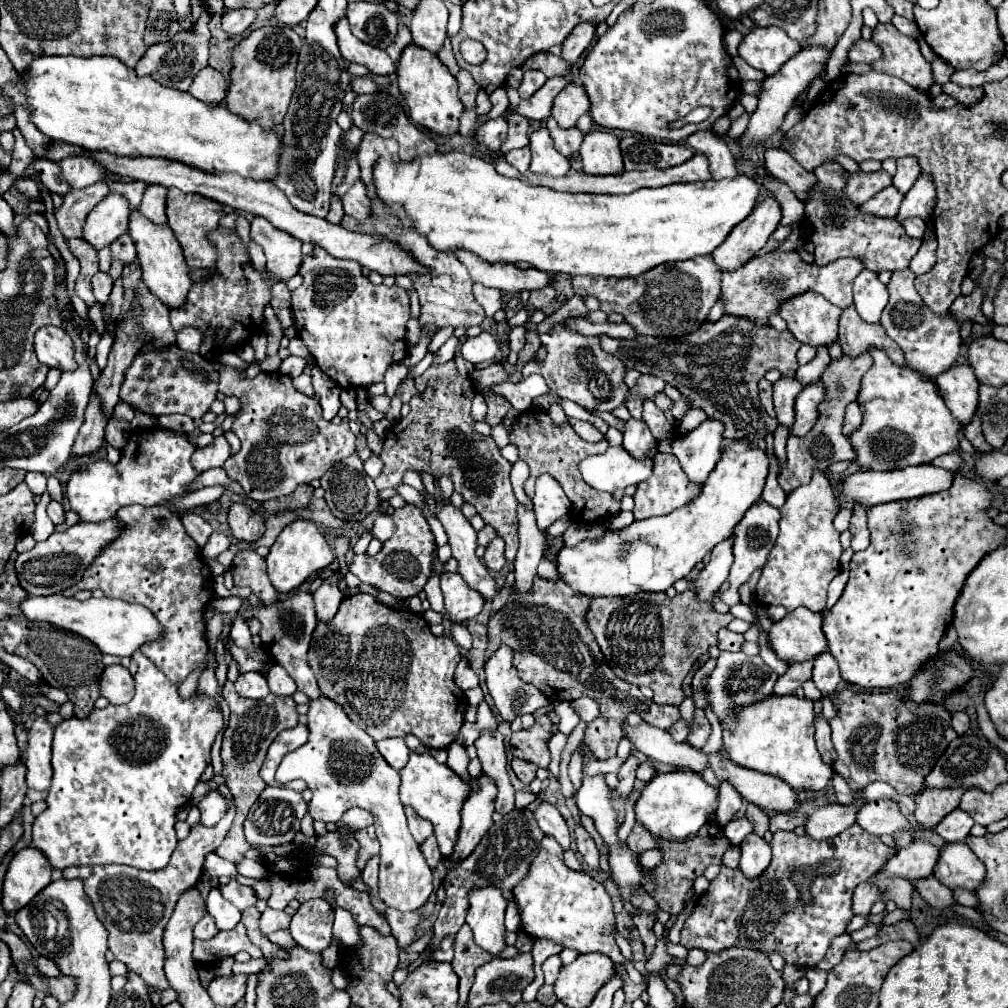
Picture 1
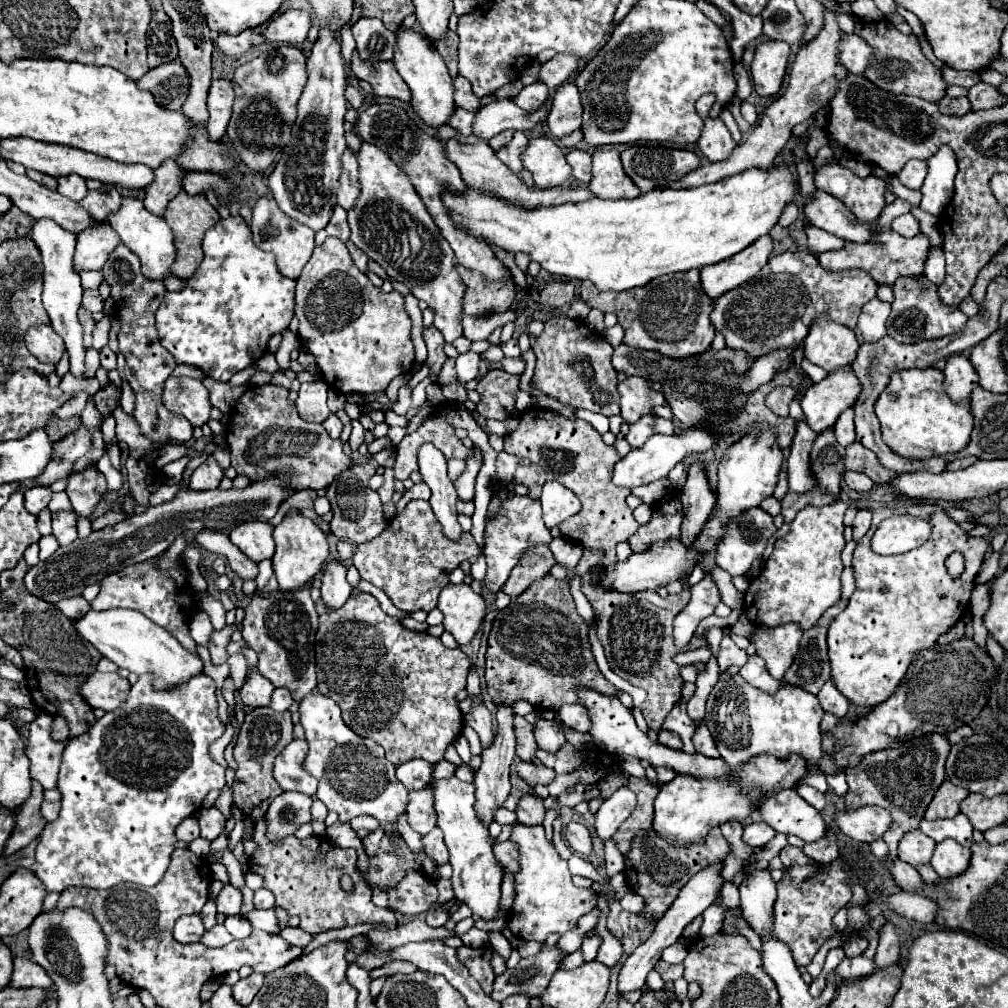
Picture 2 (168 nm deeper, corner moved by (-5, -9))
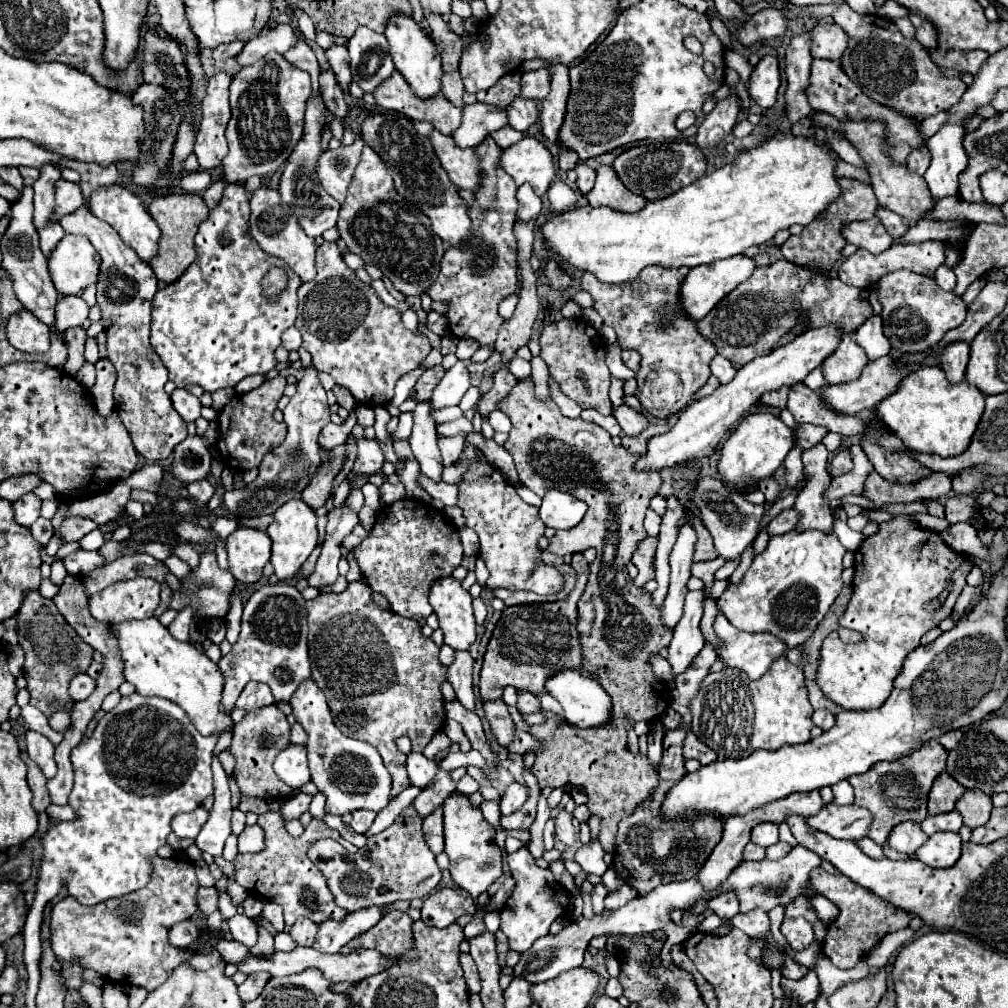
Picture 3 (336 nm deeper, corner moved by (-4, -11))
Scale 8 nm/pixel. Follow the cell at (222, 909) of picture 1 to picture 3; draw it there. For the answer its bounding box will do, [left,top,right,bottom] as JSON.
[228,914,258,948]

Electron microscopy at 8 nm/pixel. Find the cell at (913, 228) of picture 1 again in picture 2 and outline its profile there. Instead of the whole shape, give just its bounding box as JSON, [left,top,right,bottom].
[891,214,921,238]

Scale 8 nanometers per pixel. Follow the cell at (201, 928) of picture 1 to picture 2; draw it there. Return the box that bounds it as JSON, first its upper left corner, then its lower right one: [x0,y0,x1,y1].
[201,924,233,948]

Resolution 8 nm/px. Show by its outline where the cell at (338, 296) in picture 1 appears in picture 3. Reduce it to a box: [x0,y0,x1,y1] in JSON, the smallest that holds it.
[294,242,432,408]

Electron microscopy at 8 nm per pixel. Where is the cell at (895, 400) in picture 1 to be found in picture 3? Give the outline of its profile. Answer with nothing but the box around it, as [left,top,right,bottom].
[876,366,984,456]

